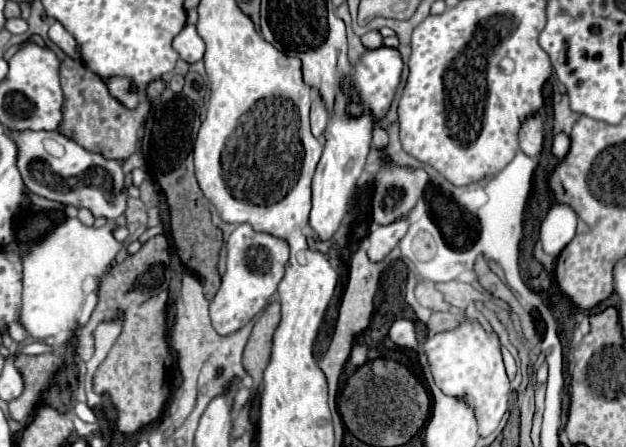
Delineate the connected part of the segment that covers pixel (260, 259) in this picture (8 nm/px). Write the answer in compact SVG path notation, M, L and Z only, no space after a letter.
M242 223L234 229L226 247L226 273L216 297L210 303L212 325L220 335L238 331L266 307L268 299L272 297L284 275L284 265L288 259L288 243L284 239L268 233L258 233L248 223Z

